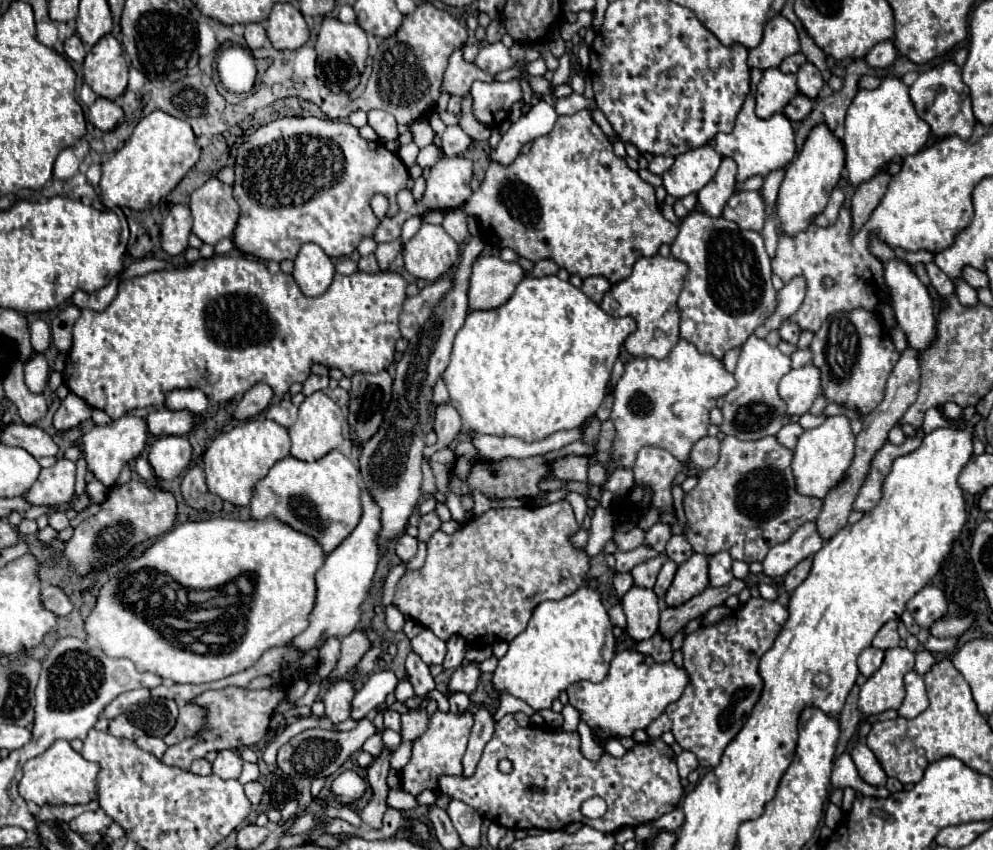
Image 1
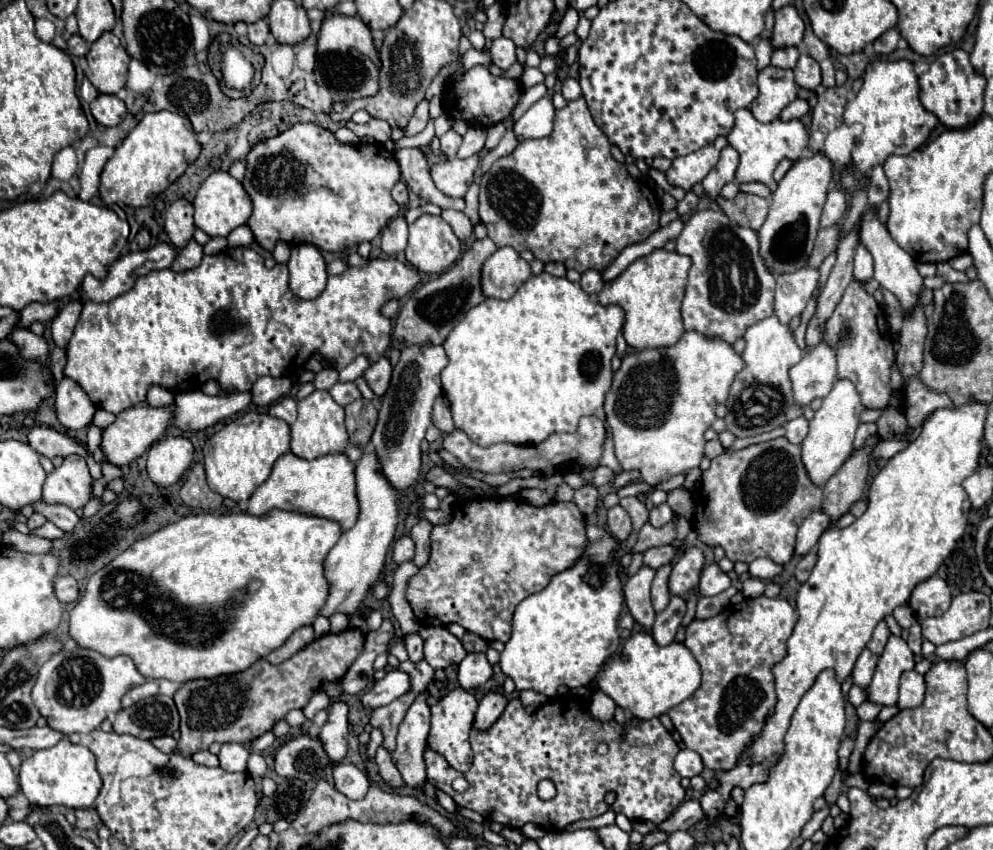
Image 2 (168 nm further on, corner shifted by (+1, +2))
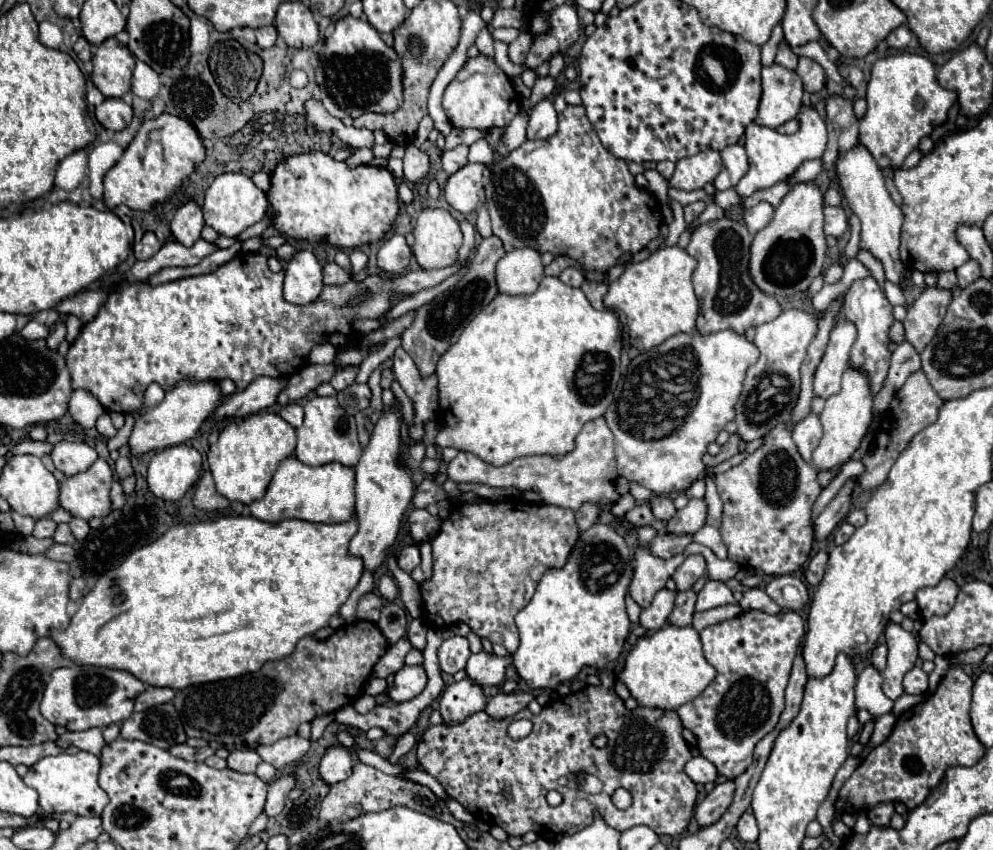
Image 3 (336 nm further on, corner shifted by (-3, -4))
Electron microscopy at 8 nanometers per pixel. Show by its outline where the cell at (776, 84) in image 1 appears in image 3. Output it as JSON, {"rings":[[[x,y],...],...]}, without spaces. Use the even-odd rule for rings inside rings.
{"rings":[[[771,64],[763,68],[763,94],[755,122],[759,126],[777,128],[797,118],[801,110],[803,84],[793,70]]]}

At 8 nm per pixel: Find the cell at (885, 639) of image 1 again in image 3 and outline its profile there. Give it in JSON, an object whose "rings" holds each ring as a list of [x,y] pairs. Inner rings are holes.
{"rings":[[[879,644],[873,652],[871,652],[871,664],[873,668],[877,668],[879,672],[885,670],[885,662],[887,662],[887,646]]]}

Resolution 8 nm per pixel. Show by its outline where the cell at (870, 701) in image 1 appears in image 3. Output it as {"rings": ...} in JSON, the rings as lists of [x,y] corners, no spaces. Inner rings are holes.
{"rings":[[[889,624],[885,628],[887,638],[887,668],[883,670],[883,692],[887,698],[897,700],[903,694],[903,676],[915,666],[917,660],[917,640],[913,634],[905,632],[899,624]]]}

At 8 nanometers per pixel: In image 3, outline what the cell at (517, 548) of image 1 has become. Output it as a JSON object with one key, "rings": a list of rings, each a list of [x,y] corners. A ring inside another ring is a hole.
{"rings":[[[479,498],[479,502],[455,506],[449,518],[443,520],[439,534],[431,540],[433,576],[421,584],[425,624],[443,630],[455,622],[465,622],[477,636],[485,636],[493,644],[503,644],[507,652],[513,654],[519,646],[519,632],[513,622],[517,612],[529,604],[545,570],[565,566],[577,538],[579,530],[575,524],[575,514],[567,508],[531,504],[521,498],[505,502],[489,502]]]}

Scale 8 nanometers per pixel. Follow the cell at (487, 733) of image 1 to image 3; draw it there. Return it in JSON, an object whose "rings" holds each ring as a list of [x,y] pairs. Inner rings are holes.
{"rings":[[[511,692],[511,694],[497,694],[495,698],[491,698],[487,702],[485,712],[493,718],[503,718],[503,716],[513,716],[519,710],[527,708],[527,704],[533,700],[535,696],[531,692]]]}

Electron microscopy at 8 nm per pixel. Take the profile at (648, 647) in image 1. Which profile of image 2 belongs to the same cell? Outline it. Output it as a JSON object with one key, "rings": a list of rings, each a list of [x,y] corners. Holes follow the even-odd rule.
{"rings":[[[673,596],[669,606],[663,612],[659,612],[655,618],[651,634],[653,634],[657,644],[667,646],[673,642],[683,614],[685,614],[685,600],[681,596]]]}

